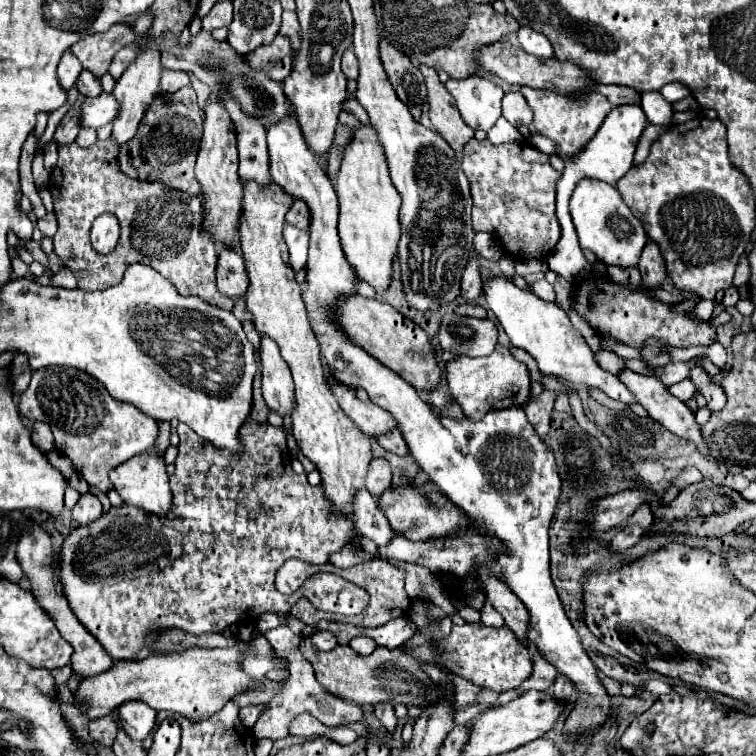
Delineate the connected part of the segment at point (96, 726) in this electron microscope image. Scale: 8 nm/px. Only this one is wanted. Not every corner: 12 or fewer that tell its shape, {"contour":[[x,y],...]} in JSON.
{"contour":[[110,716],[92,720],[90,738],[112,746],[118,724]]}

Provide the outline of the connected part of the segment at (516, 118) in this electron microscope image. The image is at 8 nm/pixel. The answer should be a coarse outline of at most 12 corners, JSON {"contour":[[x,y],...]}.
{"contour":[[508,92],[502,116],[512,126],[530,126],[532,110],[522,92]]}

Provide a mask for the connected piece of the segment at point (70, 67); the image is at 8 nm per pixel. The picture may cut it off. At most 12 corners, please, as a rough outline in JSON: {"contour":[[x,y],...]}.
{"contour":[[66,50],[58,64],[58,78],[64,90],[84,70],[80,60]]}

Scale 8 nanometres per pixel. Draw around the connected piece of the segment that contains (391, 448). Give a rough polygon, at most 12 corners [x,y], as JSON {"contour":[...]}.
{"contour":[[398,430],[376,436],[376,442],[398,456],[408,456],[408,446]]}

